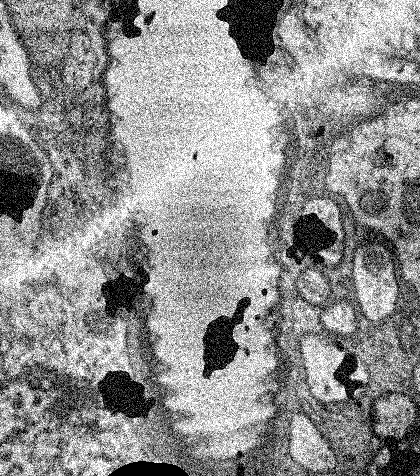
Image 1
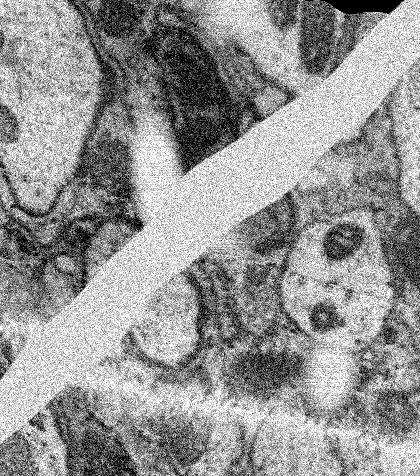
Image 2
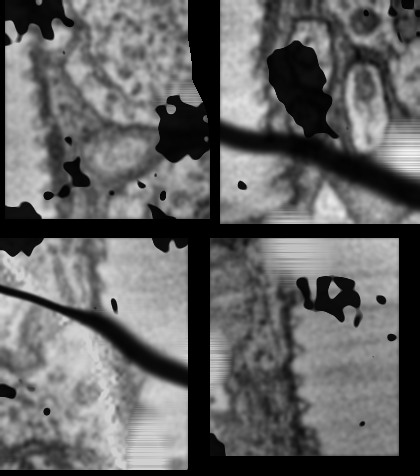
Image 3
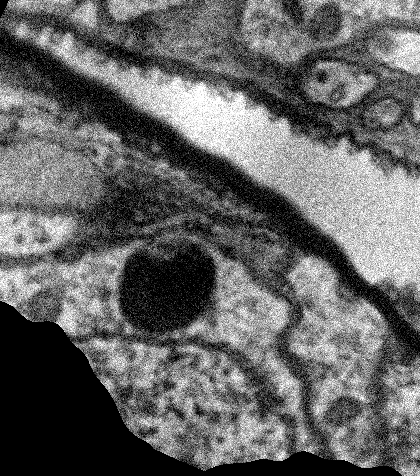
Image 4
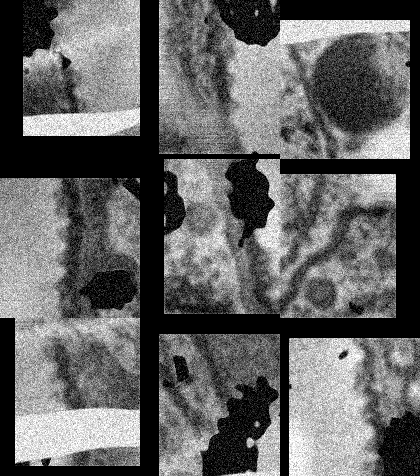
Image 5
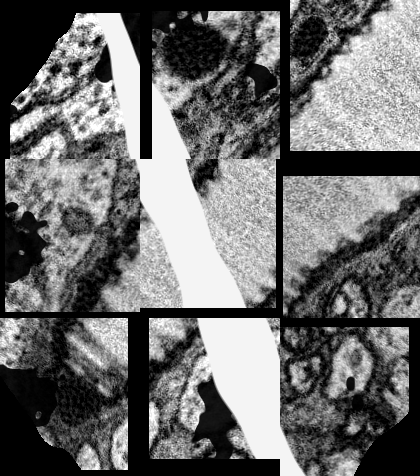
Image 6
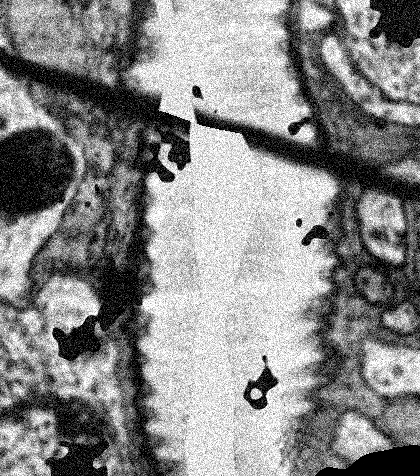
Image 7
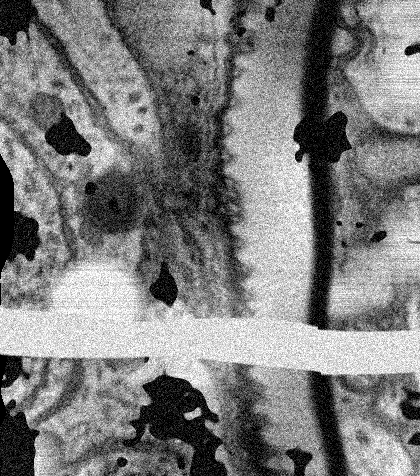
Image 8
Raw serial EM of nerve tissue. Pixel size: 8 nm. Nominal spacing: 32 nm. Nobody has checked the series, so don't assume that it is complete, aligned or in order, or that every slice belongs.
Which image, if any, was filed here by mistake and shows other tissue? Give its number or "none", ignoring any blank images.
2

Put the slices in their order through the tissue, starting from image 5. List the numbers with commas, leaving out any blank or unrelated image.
5, 4, 7, 1, 3, 8, 6

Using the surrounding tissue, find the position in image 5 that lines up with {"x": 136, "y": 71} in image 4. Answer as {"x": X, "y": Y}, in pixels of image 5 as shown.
{"x": 53, "y": 369}

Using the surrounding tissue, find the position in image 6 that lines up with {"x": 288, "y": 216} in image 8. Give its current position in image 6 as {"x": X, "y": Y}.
{"x": 290, "y": 184}

